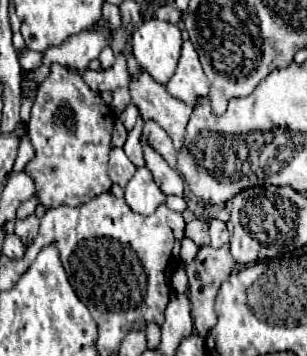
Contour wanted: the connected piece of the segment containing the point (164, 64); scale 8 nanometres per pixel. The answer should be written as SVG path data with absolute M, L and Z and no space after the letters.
M151 19L133 33L133 55L141 69L147 69L155 81L165 85L175 73L181 43L181 31L177 25Z

